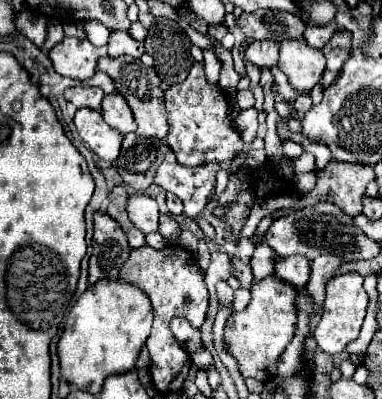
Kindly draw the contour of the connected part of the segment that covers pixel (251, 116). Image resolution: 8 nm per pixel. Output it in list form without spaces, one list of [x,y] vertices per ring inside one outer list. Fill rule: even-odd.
[[[246,108],[246,110],[240,110],[238,116],[236,116],[236,128],[238,128],[238,134],[240,138],[250,144],[254,138],[256,138],[256,130],[258,130],[258,112],[256,108]]]

